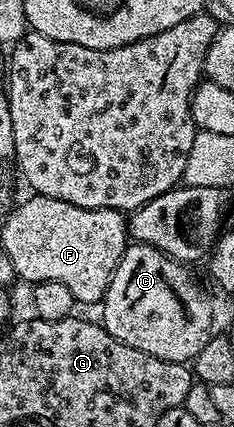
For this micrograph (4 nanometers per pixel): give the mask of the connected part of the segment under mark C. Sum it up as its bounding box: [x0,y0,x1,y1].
[102,243,213,364]

